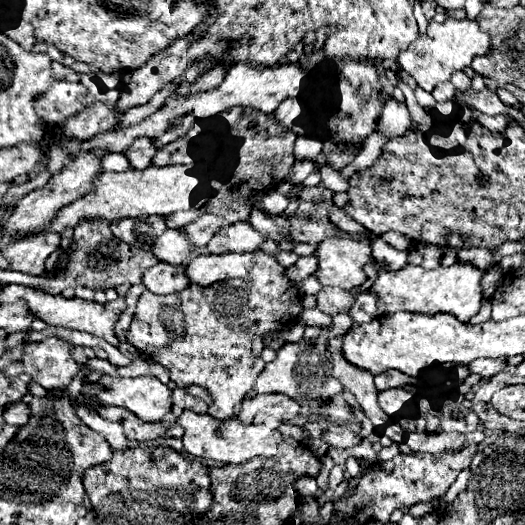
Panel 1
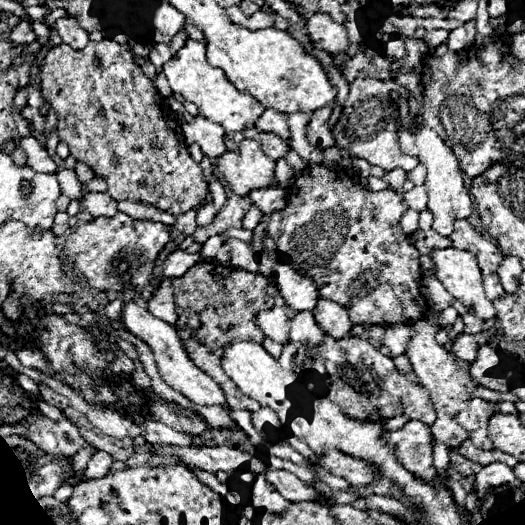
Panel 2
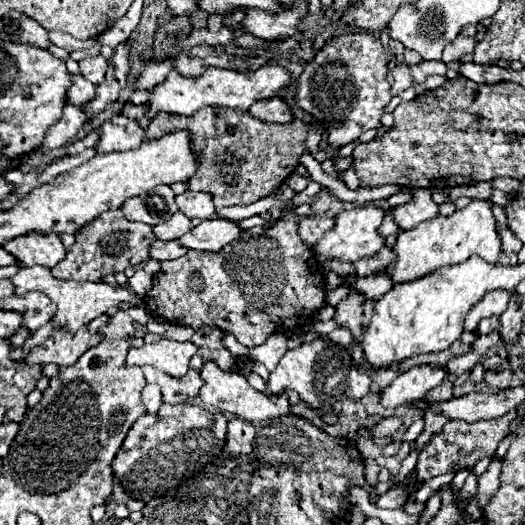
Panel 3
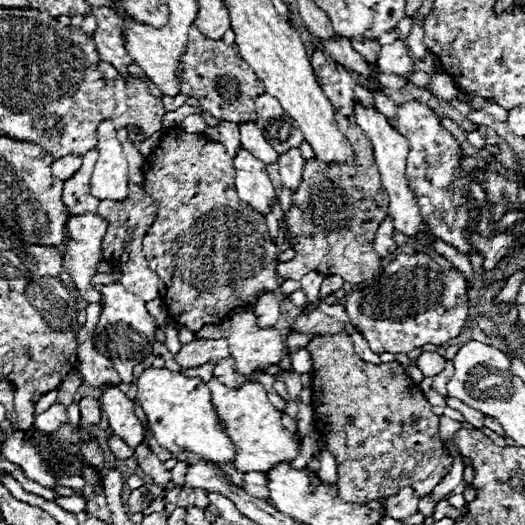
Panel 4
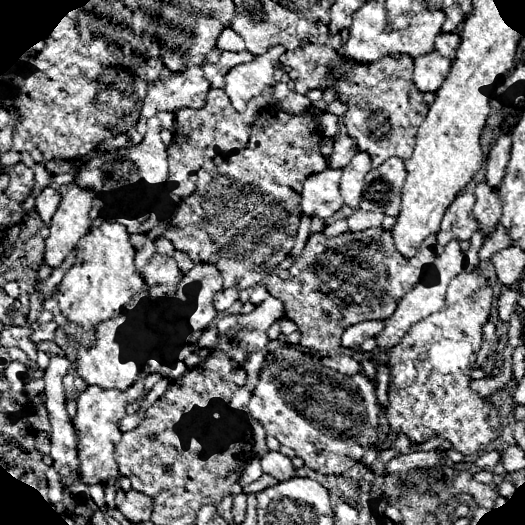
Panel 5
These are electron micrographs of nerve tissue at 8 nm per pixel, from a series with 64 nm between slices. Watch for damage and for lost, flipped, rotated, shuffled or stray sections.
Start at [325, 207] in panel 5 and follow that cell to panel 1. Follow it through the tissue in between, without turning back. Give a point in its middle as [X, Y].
[204, 271]

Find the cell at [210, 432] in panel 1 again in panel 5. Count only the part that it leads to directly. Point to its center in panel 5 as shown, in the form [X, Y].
[188, 89]

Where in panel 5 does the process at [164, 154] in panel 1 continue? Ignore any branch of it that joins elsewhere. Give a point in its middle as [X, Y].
[334, 282]

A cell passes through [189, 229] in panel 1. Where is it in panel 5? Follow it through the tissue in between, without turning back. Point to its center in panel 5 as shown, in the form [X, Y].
[361, 220]

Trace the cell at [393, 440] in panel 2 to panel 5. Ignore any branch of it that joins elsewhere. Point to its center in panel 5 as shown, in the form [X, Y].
[431, 69]

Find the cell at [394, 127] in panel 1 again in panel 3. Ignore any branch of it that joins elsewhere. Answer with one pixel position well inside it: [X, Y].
[403, 77]

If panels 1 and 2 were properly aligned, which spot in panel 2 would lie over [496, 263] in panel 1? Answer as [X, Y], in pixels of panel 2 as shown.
[148, 57]

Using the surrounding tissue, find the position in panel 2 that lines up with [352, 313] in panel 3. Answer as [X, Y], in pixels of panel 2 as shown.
[312, 131]

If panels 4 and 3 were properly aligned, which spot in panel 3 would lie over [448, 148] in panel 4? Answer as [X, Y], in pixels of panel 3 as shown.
[176, 34]

